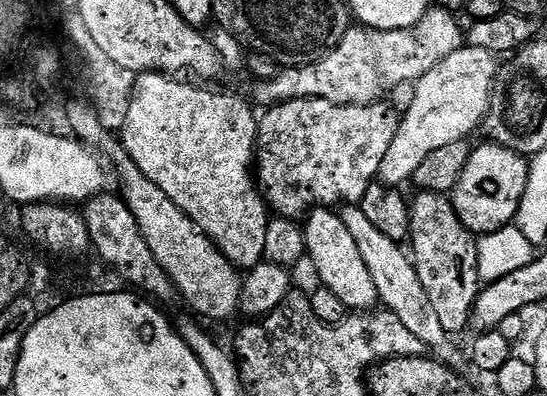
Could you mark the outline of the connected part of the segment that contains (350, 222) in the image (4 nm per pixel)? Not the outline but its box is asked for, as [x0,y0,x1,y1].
[338,205,459,369]

